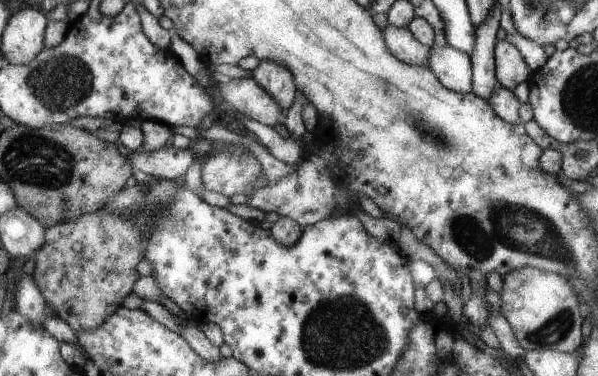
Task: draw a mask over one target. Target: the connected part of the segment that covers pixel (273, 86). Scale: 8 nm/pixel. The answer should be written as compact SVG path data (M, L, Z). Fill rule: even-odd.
M260 61L260 65L252 71L253 78L265 88L274 100L286 111L296 101L298 90L295 78L288 68L272 61Z

